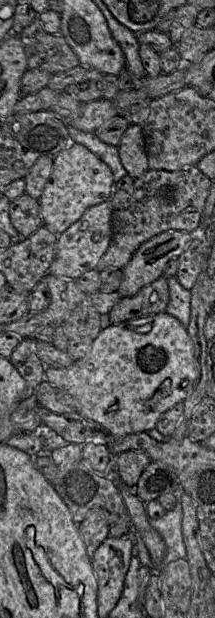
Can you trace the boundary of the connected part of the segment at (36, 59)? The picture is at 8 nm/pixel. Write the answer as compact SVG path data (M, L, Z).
M39 17L24 29L20 40L24 45L28 69L43 70L55 75L80 65L65 38L47 33Z

